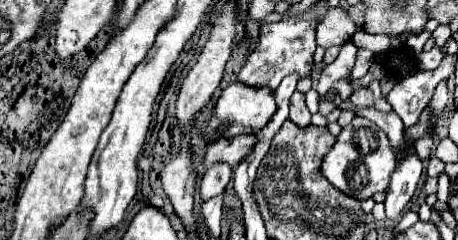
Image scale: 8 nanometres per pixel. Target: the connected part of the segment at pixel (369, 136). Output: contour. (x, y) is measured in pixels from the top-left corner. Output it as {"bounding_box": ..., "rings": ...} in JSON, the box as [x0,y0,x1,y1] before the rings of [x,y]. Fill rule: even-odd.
{"bounding_box":[323,116,395,200],"rings":[[[355,116],[351,124],[347,124],[341,134],[337,136],[333,148],[327,156],[323,156],[323,176],[341,192],[347,196],[353,196],[357,200],[371,198],[377,192],[385,192],[389,184],[389,176],[395,170],[395,156],[391,152],[391,144],[383,130],[375,126],[371,120],[363,116]]]}

